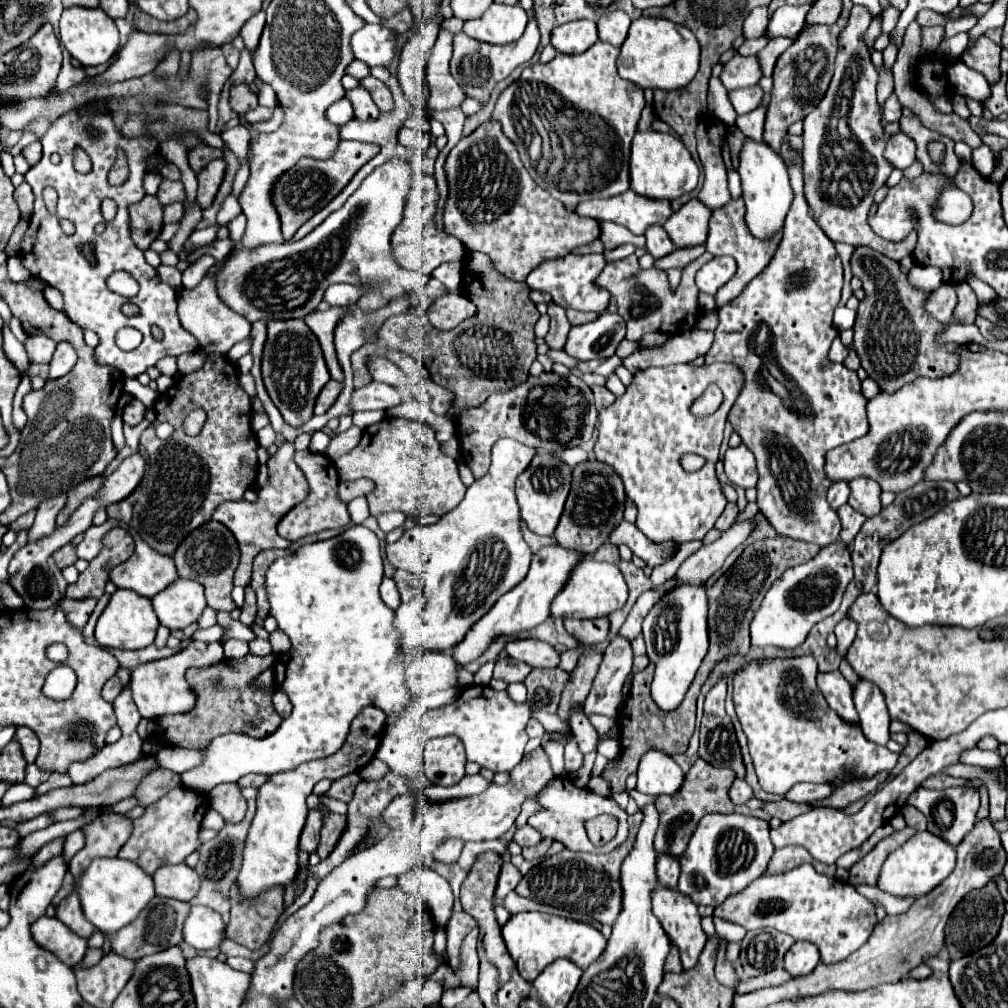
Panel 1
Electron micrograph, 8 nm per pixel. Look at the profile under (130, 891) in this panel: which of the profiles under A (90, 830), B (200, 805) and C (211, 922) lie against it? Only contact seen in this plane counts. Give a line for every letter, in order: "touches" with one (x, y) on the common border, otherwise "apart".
A: touches (92, 861)
B: touches (136, 864)
C: apart

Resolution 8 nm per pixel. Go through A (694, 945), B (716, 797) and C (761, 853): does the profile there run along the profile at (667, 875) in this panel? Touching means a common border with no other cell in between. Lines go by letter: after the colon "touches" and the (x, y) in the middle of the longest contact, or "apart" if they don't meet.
A: touches (666, 887)
B: touches (668, 855)
C: touches (679, 872)

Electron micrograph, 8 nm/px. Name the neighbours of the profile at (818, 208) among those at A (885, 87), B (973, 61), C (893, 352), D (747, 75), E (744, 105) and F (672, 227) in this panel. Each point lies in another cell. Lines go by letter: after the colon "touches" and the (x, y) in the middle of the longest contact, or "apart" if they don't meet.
A: touches (875, 90)
B: apart
C: touches (878, 252)
D: apart
E: apart
F: apart

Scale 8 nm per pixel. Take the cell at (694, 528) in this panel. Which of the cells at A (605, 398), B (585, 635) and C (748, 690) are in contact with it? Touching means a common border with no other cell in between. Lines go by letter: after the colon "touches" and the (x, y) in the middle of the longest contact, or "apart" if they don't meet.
A: touches (608, 406)
B: apart
C: apart

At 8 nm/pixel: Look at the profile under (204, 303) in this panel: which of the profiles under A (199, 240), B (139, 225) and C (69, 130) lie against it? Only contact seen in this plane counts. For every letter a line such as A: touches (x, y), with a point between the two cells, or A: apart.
A: apart
B: apart
C: touches (182, 324)

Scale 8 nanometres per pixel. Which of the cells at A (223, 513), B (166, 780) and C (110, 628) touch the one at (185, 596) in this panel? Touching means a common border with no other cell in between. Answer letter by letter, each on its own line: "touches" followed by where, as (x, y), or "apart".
A: apart
B: apart
C: touches (155, 612)

